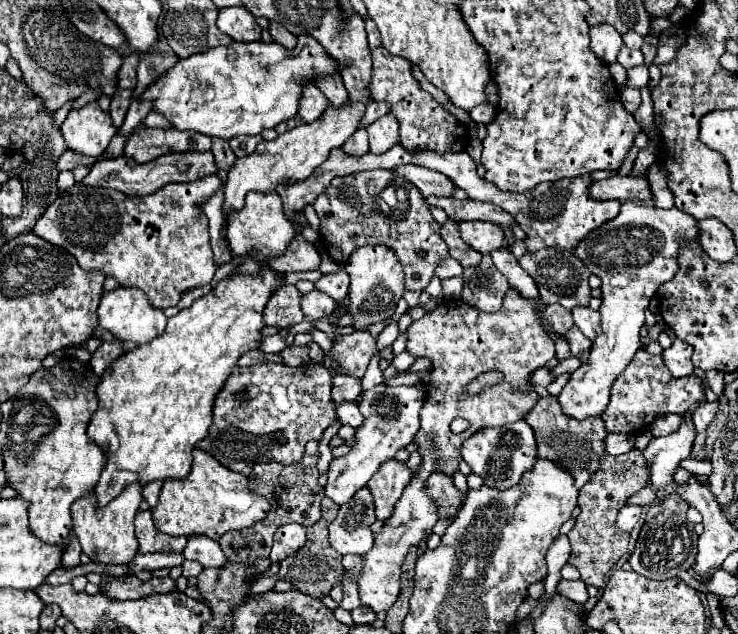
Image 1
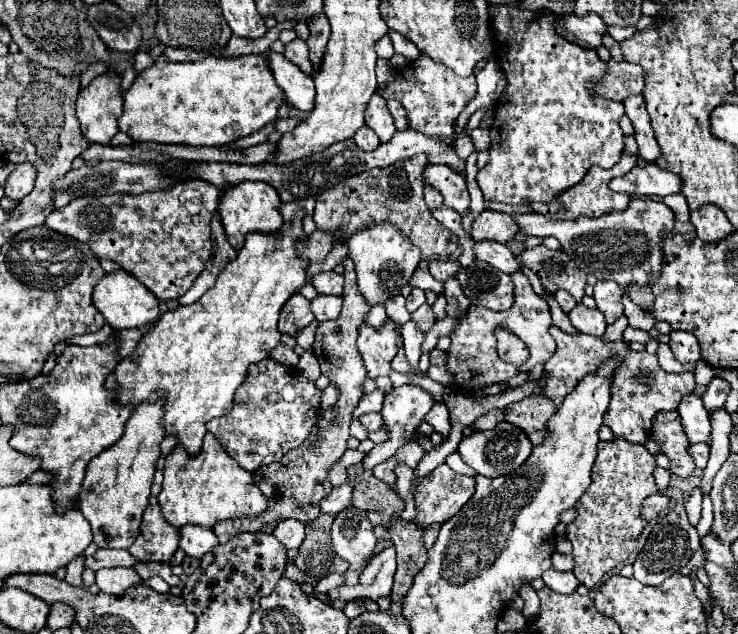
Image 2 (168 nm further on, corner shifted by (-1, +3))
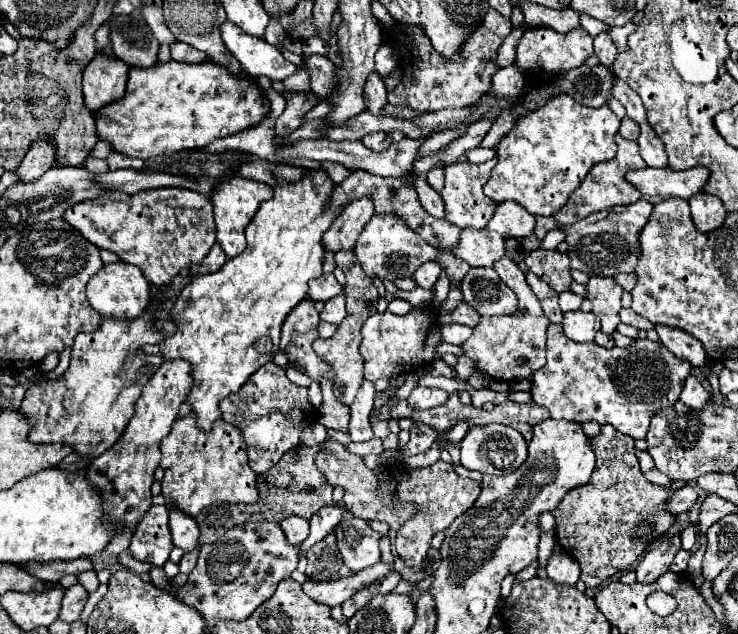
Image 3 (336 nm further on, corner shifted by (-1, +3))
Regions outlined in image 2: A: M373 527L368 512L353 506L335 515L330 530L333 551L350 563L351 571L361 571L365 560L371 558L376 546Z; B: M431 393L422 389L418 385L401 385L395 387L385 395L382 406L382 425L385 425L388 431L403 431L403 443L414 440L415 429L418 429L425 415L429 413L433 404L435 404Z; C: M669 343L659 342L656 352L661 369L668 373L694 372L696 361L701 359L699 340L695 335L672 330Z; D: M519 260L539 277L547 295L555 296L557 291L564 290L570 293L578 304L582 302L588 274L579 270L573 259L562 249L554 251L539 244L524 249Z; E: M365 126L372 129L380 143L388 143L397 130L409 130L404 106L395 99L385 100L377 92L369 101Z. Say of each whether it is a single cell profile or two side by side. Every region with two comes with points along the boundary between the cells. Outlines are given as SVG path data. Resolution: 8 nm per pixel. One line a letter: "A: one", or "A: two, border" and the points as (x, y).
A: one
B: one
C: two, border (668, 344), (672, 355), (677, 360), (682, 363), (693, 360), (695, 362)
D: one
E: two, border (387, 100), (386, 106), (388, 111), (392, 116), (393, 123), (399, 129)

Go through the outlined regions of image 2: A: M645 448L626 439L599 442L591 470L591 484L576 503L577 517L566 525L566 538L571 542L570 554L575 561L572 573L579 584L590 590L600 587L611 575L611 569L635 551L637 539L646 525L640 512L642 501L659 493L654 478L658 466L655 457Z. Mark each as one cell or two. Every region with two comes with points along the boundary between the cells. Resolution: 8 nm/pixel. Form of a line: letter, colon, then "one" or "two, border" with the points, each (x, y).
A: one

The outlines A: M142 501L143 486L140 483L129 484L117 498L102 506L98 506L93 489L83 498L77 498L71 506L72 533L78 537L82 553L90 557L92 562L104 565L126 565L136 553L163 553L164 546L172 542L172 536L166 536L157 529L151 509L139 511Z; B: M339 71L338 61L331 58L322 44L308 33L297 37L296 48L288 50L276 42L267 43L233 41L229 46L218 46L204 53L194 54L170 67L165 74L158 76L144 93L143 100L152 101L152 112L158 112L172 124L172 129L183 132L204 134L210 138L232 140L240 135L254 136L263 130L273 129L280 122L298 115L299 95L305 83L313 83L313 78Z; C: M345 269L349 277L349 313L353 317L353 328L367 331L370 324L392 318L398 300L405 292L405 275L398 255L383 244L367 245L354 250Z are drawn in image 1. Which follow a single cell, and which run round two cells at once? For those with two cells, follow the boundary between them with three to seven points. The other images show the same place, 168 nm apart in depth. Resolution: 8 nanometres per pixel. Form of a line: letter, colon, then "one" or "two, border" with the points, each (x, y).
A: two, border (139, 511), (134, 516), (134, 534), (138, 543), (138, 552)
B: one
C: one

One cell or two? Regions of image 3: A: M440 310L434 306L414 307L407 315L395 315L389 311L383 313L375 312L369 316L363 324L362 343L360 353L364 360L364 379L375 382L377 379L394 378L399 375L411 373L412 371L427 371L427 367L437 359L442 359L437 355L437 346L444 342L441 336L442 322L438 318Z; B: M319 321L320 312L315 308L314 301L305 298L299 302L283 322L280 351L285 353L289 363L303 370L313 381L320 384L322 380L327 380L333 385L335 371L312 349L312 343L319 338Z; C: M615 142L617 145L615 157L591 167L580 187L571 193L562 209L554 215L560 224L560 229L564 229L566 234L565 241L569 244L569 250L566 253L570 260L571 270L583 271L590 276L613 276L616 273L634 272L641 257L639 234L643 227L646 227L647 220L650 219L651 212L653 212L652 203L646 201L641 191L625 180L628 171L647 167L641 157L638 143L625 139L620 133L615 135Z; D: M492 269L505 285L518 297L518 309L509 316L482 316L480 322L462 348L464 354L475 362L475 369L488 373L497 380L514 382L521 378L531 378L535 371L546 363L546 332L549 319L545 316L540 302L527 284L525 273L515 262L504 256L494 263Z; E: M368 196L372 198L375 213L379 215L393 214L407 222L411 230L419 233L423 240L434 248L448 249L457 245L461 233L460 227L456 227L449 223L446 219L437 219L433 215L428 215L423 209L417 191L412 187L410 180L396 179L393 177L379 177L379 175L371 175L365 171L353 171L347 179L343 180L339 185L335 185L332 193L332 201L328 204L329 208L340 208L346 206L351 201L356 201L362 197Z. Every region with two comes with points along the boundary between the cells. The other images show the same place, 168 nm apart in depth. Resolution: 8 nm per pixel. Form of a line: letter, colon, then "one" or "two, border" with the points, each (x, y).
A: one
B: one
C: two, border (642, 197), (626, 205), (618, 205), (591, 212), (576, 222), (560, 226)
D: one
E: one

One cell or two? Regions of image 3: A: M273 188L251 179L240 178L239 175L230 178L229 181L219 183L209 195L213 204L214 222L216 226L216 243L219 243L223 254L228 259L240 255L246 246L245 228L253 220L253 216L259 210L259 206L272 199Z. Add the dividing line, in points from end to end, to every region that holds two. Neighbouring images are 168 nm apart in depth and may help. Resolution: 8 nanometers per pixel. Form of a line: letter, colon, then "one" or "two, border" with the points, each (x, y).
A: one

